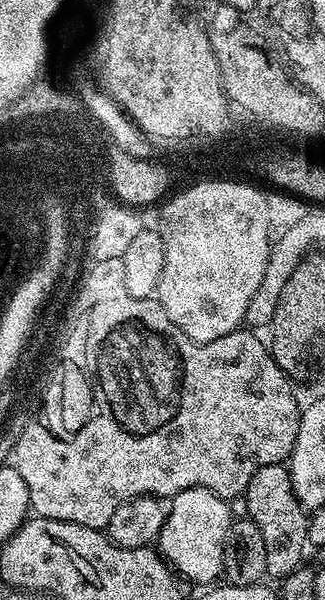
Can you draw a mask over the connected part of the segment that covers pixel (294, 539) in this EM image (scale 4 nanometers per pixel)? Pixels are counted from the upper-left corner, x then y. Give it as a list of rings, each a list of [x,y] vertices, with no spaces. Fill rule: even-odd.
[[[286,463],[273,466],[261,466],[253,478],[249,478],[249,486],[245,493],[248,500],[249,519],[261,530],[261,538],[265,538],[265,566],[267,576],[282,582],[286,576],[293,574],[303,563],[303,551],[309,548],[307,542],[308,509],[297,502],[297,494],[293,494],[291,469]]]

